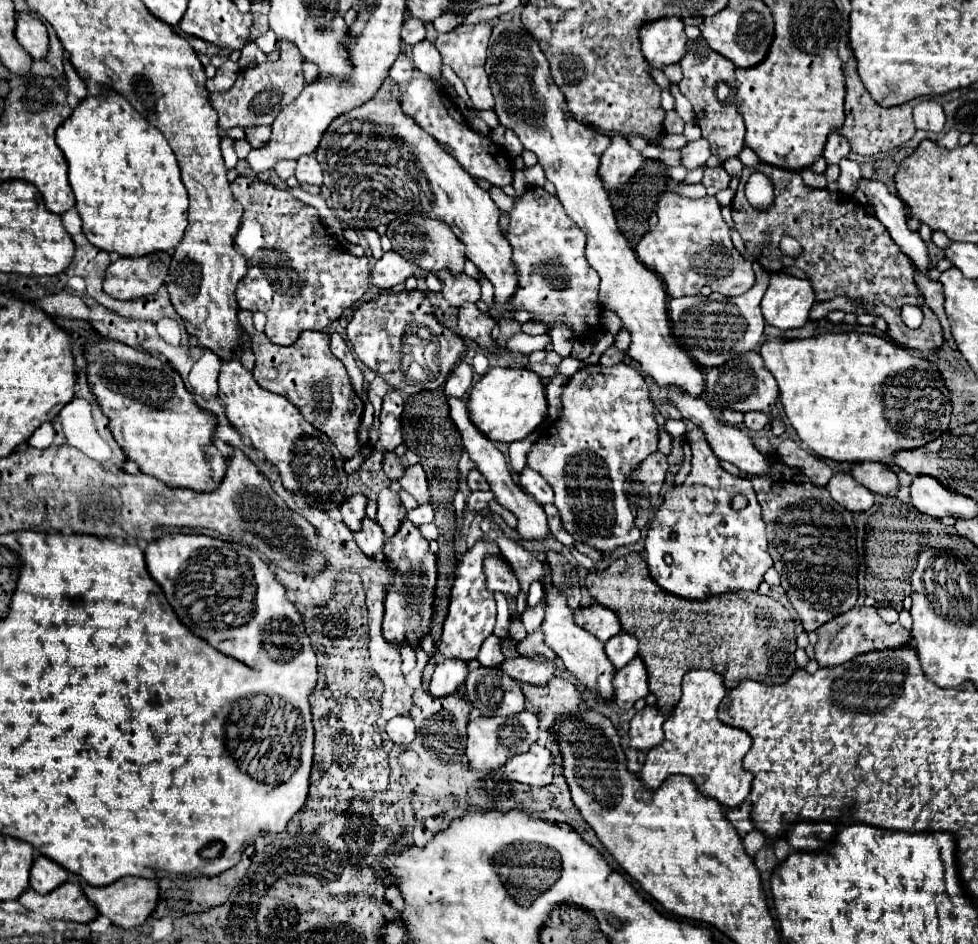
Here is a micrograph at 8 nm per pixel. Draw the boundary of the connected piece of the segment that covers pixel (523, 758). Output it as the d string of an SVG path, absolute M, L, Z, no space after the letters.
M533 744L529 752L507 760L503 770L511 780L517 780L535 788L547 786L553 780L551 752L547 748L541 748L539 744Z

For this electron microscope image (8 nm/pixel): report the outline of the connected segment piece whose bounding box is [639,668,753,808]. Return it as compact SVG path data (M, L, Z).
M689 670L682 679L682 695L679 704L667 716L661 744L647 752L641 780L647 788L659 788L671 774L687 774L695 778L695 784L705 796L717 798L723 806L735 808L743 804L751 792L753 774L743 768L743 756L751 748L751 736L741 728L731 728L717 720L717 708L727 694L723 676L715 670Z

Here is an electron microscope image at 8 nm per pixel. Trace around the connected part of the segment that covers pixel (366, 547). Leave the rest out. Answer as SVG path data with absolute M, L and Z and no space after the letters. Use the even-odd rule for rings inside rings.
M365 516L361 530L355 532L355 542L367 556L377 556L383 548L383 530L379 528L377 520L371 520L369 516Z

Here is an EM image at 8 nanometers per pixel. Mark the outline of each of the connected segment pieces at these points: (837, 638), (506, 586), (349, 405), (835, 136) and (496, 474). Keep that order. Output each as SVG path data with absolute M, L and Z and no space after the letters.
M855 606L851 612L843 612L843 616L835 616L835 620L829 620L823 624L823 628L817 628L819 640L815 644L815 658L819 666L837 666L847 660L851 660L857 654L881 650L881 648L897 648L901 644L911 642L911 634L899 624L887 624L875 606Z
M489 556L483 562L483 572L487 576L487 588L491 592L503 592L507 596L517 596L519 582L511 564L503 556Z
M239 312L239 324L251 336L251 348L257 356L253 376L261 388L283 394L289 398L303 414L303 418L313 424L317 430L329 436L345 460L353 458L361 448L357 440L357 428L363 414L363 402L353 392L347 370L329 350L329 334L307 330L291 346L271 344L263 332L257 332L253 326L253 312Z
M831 132L825 150L823 150L823 158L827 164L839 164L839 160L847 158L851 152L851 144L847 144L845 136L841 136L839 132Z
M447 396L447 402L449 402L449 408L451 408L451 418L455 422L455 426L459 428L461 432L461 438L463 438L463 444L471 456L471 460L477 464L477 468L483 472L483 476L487 478L489 486L491 486L491 492L495 494L495 498L499 500L501 506L505 506L507 510L511 510L519 524L517 524L517 532L523 536L523 538L543 538L549 534L549 526L547 526L547 518L545 518L545 512L543 512L543 506L537 504L531 496L527 496L527 492L523 492L511 478L511 472L509 472L509 466L507 466L507 458L505 454L493 444L489 442L483 434L479 434L479 428L475 428L475 424L471 424L469 420L469 410L467 410L467 404L463 398L455 398L455 396Z

